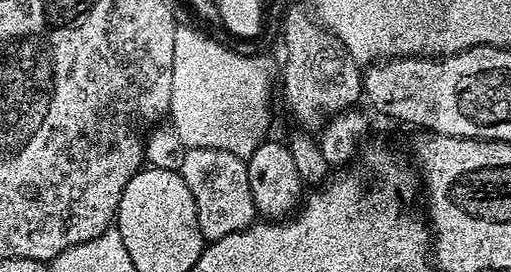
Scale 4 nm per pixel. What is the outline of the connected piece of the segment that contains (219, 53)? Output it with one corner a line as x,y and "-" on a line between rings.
185,24
175,32
175,60
171,80
171,129
188,149
222,149
247,160
269,130
269,66
261,58
244,58
237,50
200,34

